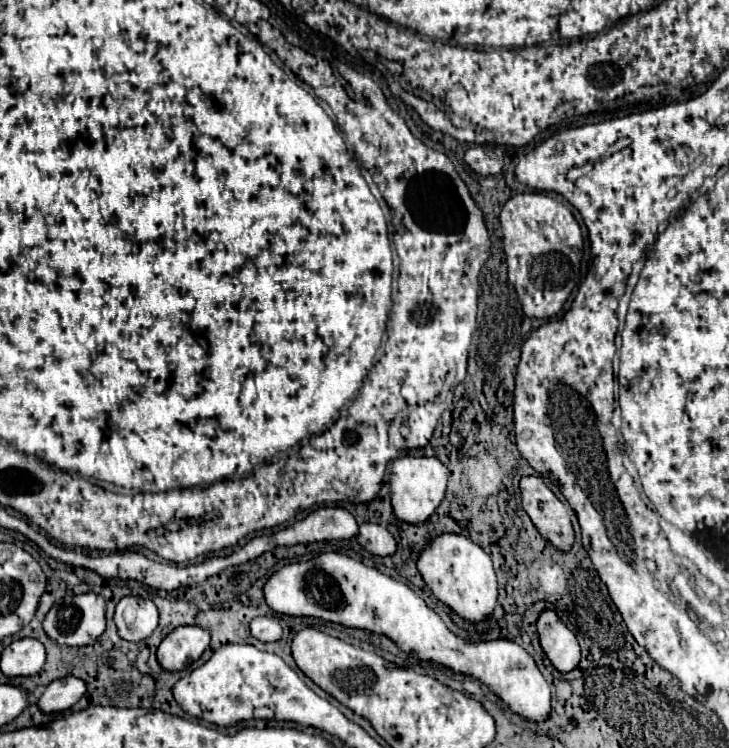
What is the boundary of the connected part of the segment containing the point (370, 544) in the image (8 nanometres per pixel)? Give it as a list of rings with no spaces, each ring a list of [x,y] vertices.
[[[374,523],[362,525],[358,533],[358,543],[368,553],[380,555],[380,557],[394,555],[396,551],[396,539],[390,535],[390,531],[384,525],[374,525]]]

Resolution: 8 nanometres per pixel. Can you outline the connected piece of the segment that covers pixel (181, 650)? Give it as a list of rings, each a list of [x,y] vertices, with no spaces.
[[[176,627],[160,643],[156,661],[164,671],[182,671],[204,653],[208,643],[210,635],[202,627]]]

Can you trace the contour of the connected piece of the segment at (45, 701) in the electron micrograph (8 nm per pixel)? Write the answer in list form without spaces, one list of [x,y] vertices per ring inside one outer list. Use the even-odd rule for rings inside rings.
[[[62,677],[52,681],[36,701],[42,713],[58,713],[70,709],[86,693],[86,683],[78,677]]]

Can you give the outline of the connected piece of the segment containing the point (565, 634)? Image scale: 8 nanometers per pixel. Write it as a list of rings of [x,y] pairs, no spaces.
[[[544,611],[540,615],[538,635],[546,657],[560,673],[568,673],[578,667],[580,645],[574,633],[556,617],[554,611]]]

